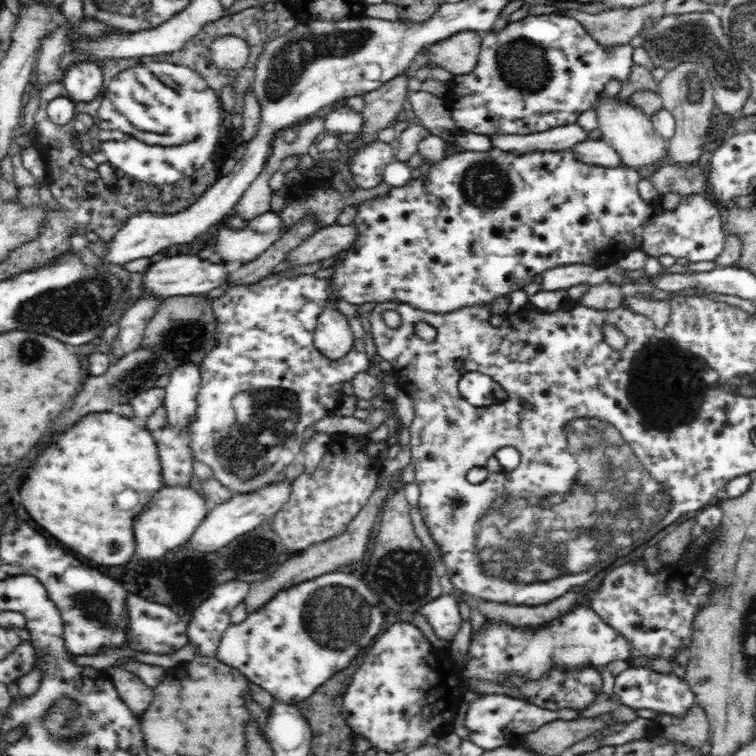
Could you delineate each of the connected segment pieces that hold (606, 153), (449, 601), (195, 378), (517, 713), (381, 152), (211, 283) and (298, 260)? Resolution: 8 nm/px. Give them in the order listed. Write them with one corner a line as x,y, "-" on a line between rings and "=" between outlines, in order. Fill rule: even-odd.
586,139
576,143
572,148
574,158
584,164
593,164
605,167
615,167
621,164
616,150
603,139
=
444,591
438,598
422,606
418,612
425,616
440,638
452,638
463,622
458,601
454,595
450,595
450,591
=
182,364
169,372
169,382
163,401
166,409
166,426
155,433
158,458
162,465
162,482
166,486
190,486
192,481
193,464
195,461
191,445
191,422
197,416
197,397
201,374
200,364
=
482,694
481,697
470,702
470,710
466,710
465,726
469,739
485,751
502,748
520,743
525,734
538,730
543,724
553,720
578,719
578,710
546,710
528,702
504,694
=
374,141
354,152
349,170
356,188
376,188
384,180
384,168
394,162
396,150
384,141
=
182,251
182,256
174,256
172,253
160,255
154,259
144,272
142,290
150,291
158,295
158,299
178,295
206,295
210,290
218,288
230,276
230,270
226,264
214,264
206,262
198,256
192,256
192,251
=
330,225
306,238
298,248
292,250
286,261
294,265
308,265
335,256
350,248
358,236
356,225

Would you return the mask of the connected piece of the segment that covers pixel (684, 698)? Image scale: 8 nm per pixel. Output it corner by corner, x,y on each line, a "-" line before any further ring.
629,666
616,677
613,689
614,696
621,704
634,709
650,709
658,713
686,716
688,710
694,706
695,694
684,679
671,673
659,673
649,667

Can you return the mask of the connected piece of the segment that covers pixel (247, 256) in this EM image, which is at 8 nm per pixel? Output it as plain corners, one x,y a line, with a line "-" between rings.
276,211
256,215
243,229
230,228
224,221
213,229
211,241
224,261
252,261
280,240
288,228

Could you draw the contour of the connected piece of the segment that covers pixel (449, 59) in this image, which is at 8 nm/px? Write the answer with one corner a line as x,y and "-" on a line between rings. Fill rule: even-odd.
458,31
439,43
432,43
427,50
420,52
406,71
408,79
415,76
416,71
434,63
452,75
463,75
476,70
480,60
481,33
476,31

